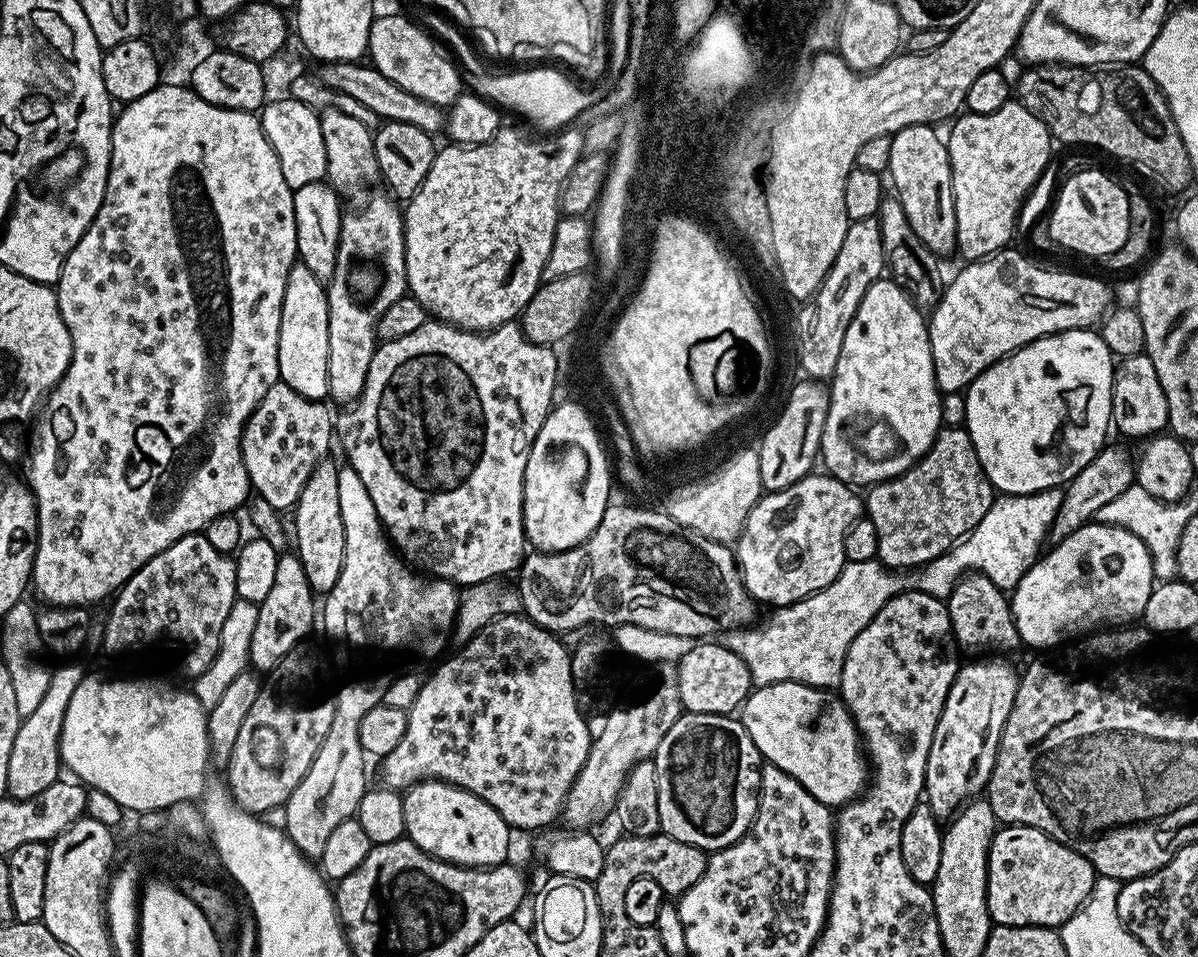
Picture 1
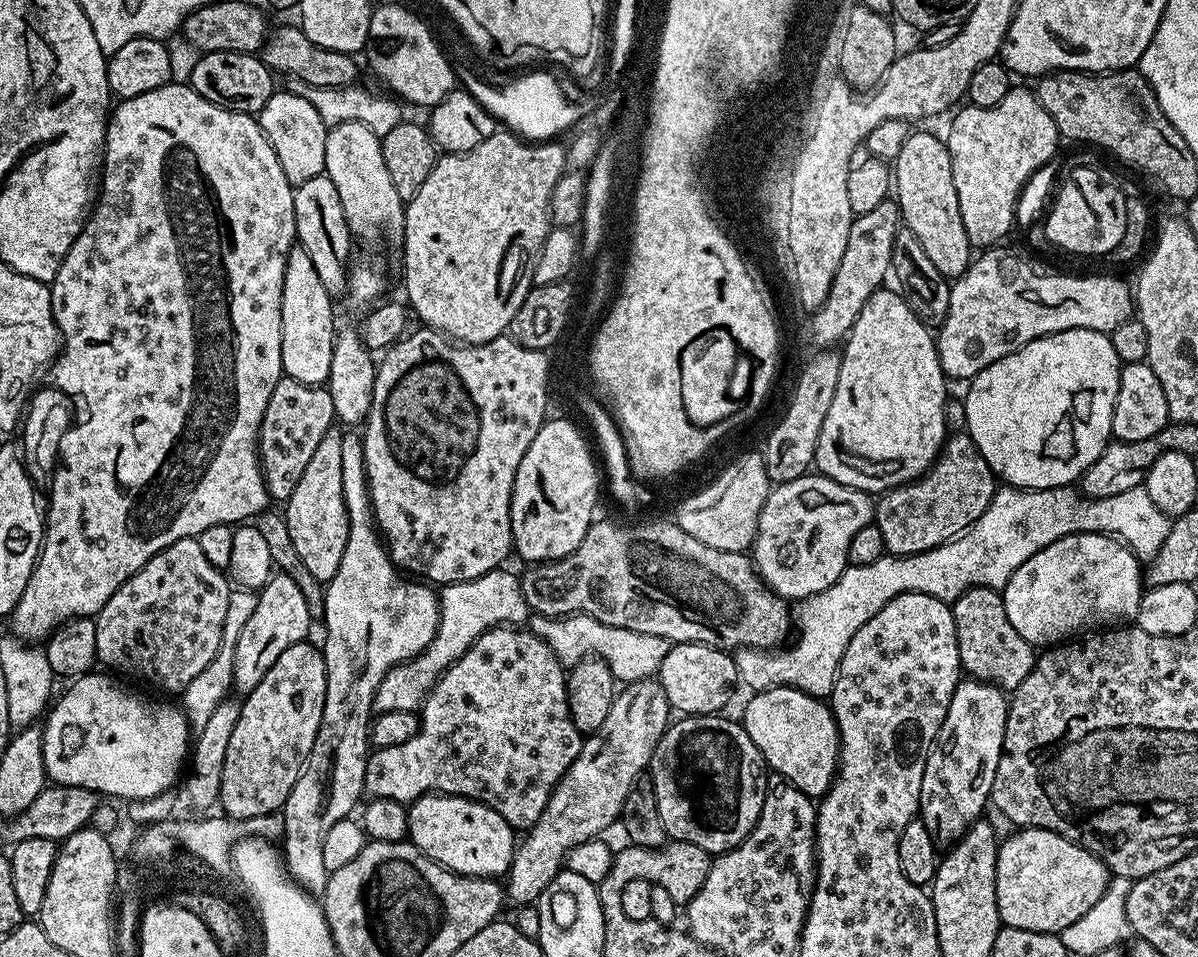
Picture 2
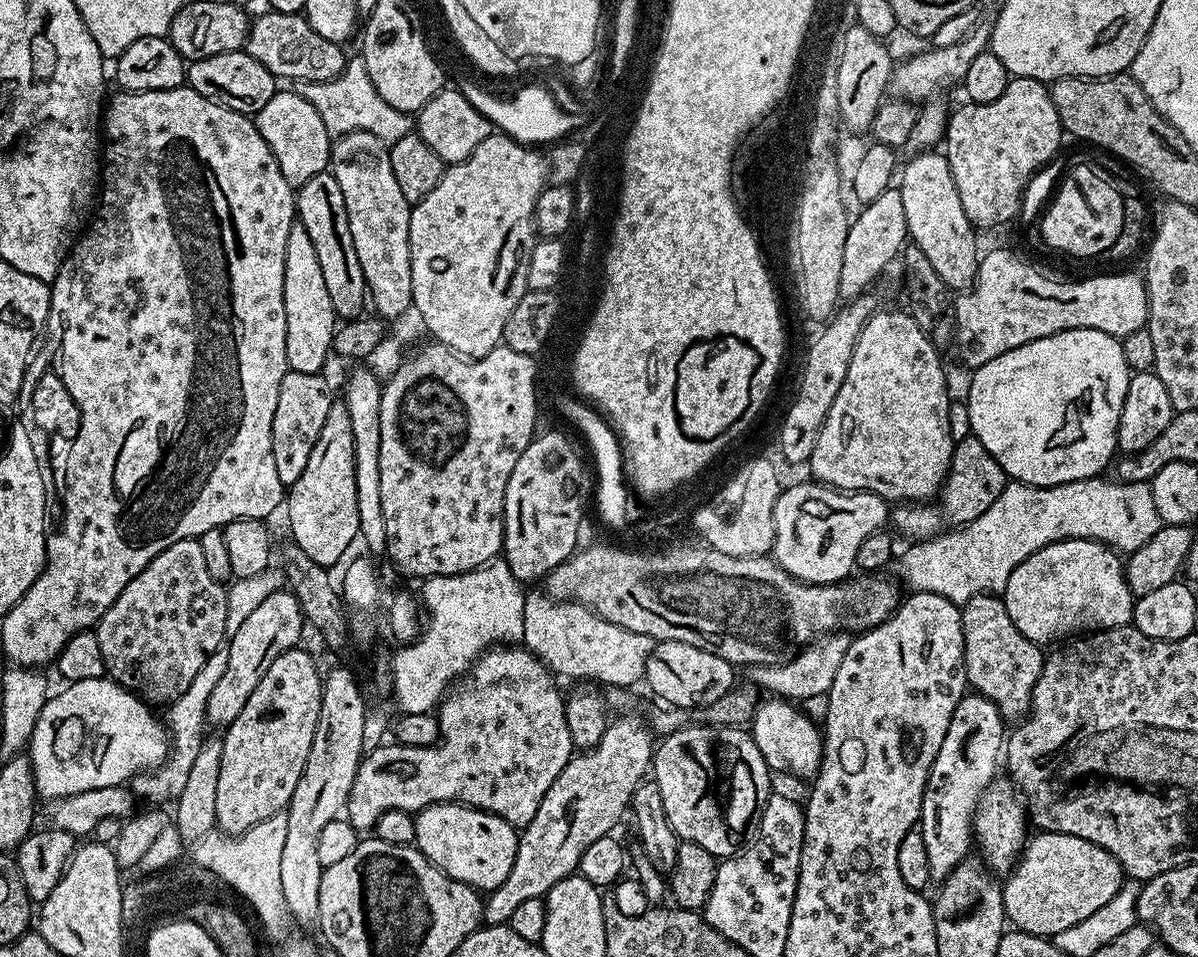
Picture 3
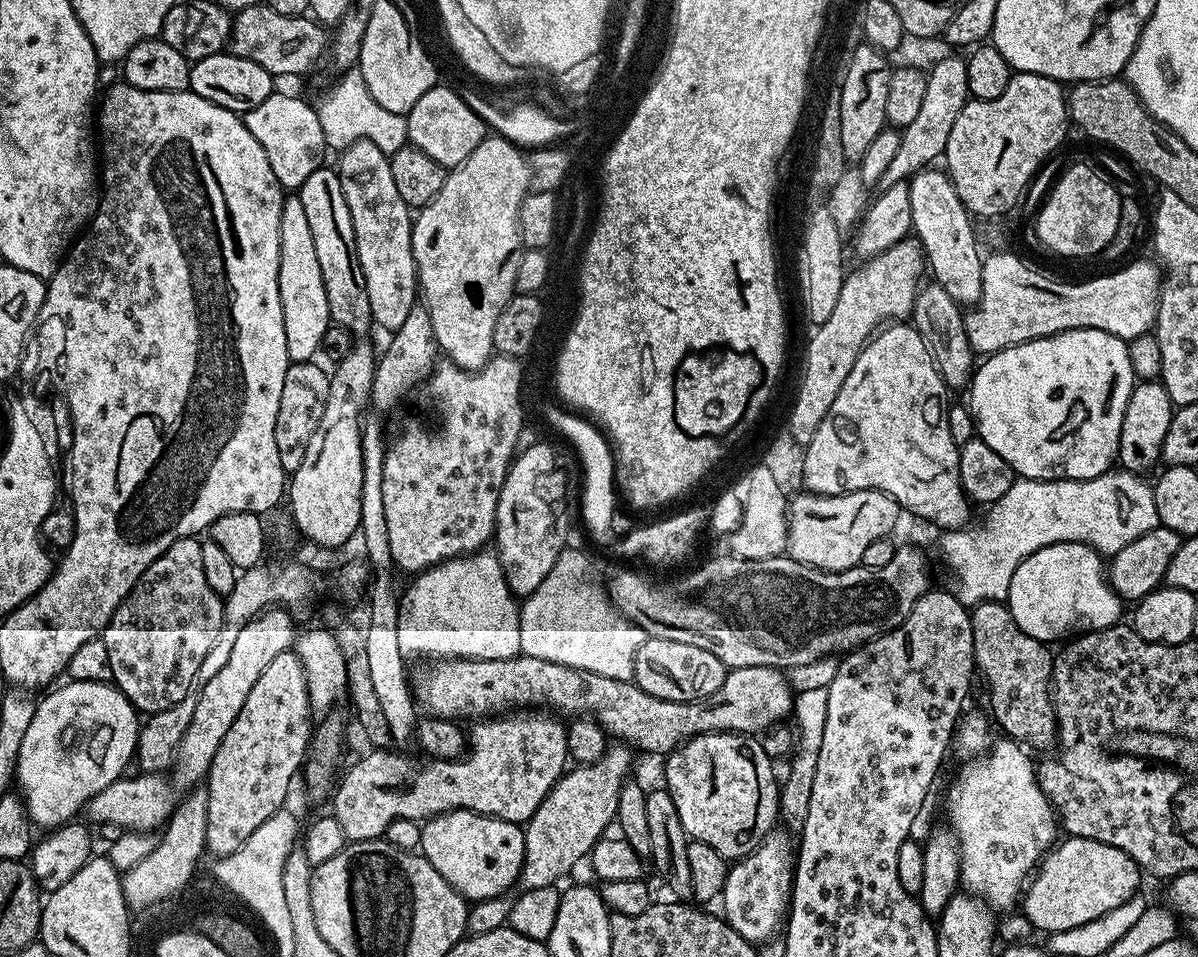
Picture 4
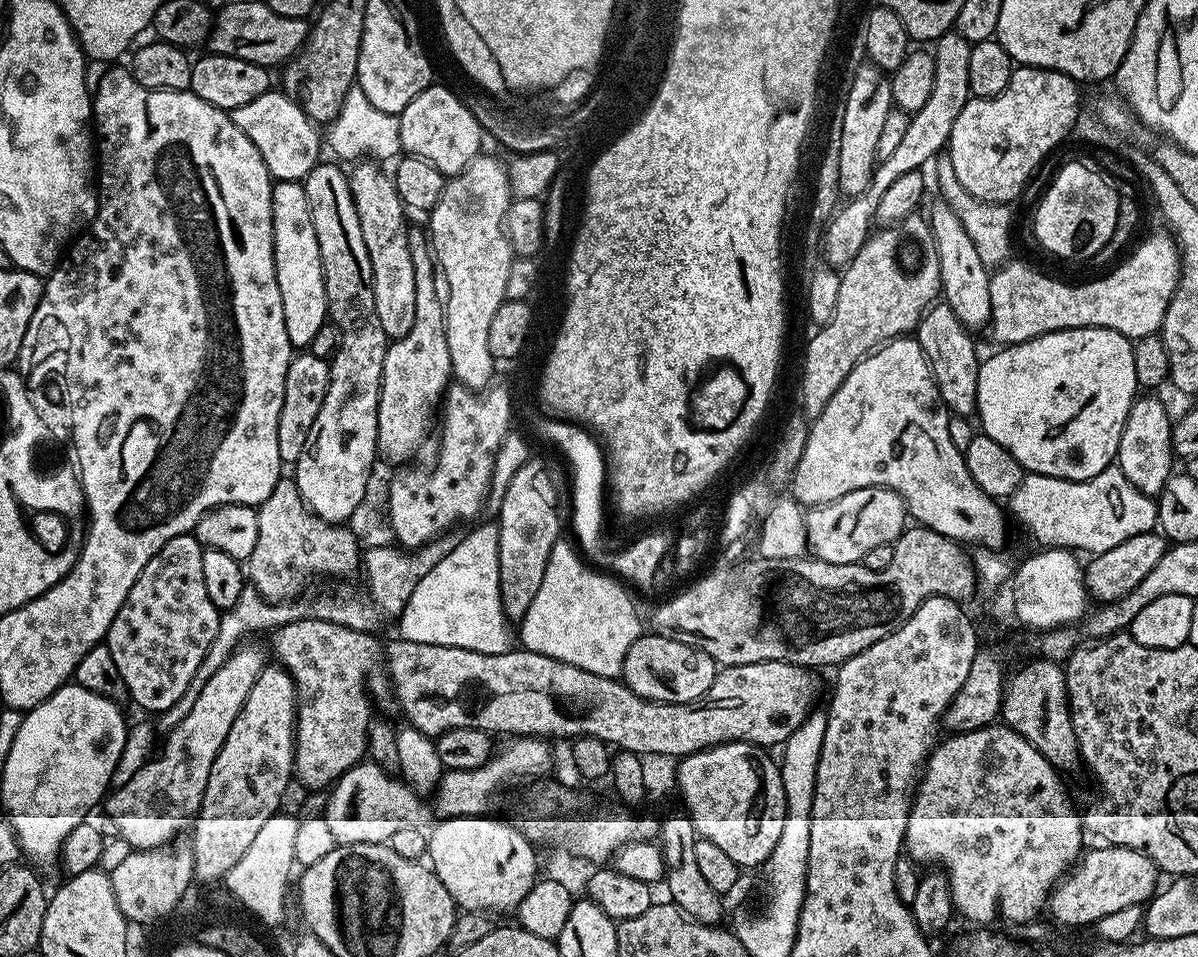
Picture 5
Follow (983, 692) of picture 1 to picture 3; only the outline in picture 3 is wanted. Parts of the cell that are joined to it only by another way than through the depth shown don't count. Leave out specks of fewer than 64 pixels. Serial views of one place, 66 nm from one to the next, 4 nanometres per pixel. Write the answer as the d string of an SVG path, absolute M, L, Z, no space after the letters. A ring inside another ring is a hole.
M966 694L958 702L954 710L954 718L950 718L950 730L946 730L946 738L942 738L942 750L938 750L938 758L930 766L928 781L922 794L922 810L918 821L918 830L922 834L922 842L926 842L926 855L930 861L930 878L933 882L943 882L948 875L969 858L974 848L974 821L976 807L985 799L988 783L996 776L996 763L1001 763L1002 749L1006 744L1006 721L1001 716L998 706L979 694Z

